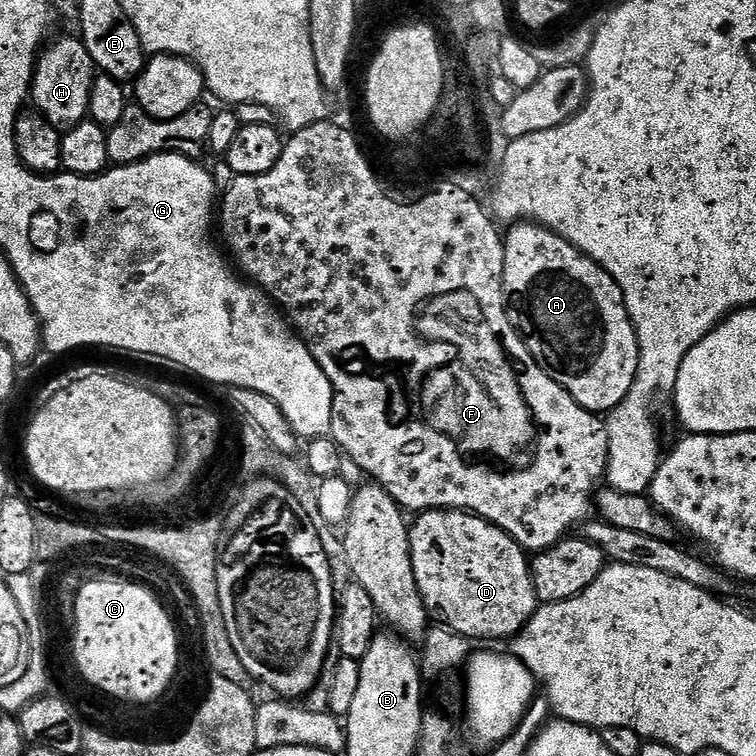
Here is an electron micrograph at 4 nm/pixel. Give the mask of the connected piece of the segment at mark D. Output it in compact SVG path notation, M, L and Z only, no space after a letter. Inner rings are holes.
M440 509L419 513L409 527L415 581L429 615L465 639L513 639L536 613L540 603L533 586L529 557L500 527L470 512Z

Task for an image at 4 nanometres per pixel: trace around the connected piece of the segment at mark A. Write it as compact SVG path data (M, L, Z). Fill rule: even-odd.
M517 222L507 231L504 236L504 295L508 301L510 322L523 336L532 357L543 366L546 374L550 374L550 378L554 378L554 382L558 382L558 386L562 386L571 394L574 402L581 404L588 412L597 414L611 412L614 406L618 406L618 402L622 402L622 398L626 398L626 394L630 394L630 386L634 386L634 378L638 374L640 365L640 343L618 282L605 268L598 266L598 262L591 260L585 252L578 251L566 238L562 238L549 228L531 222Z

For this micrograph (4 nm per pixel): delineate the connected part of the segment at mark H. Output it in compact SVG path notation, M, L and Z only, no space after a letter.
M64 36L56 41L53 39L41 51L36 61L36 73L32 76L30 93L31 99L36 99L35 111L43 114L50 126L61 130L73 128L89 119L90 90L98 75L94 58L90 58L90 50L86 50L83 40L72 36Z

